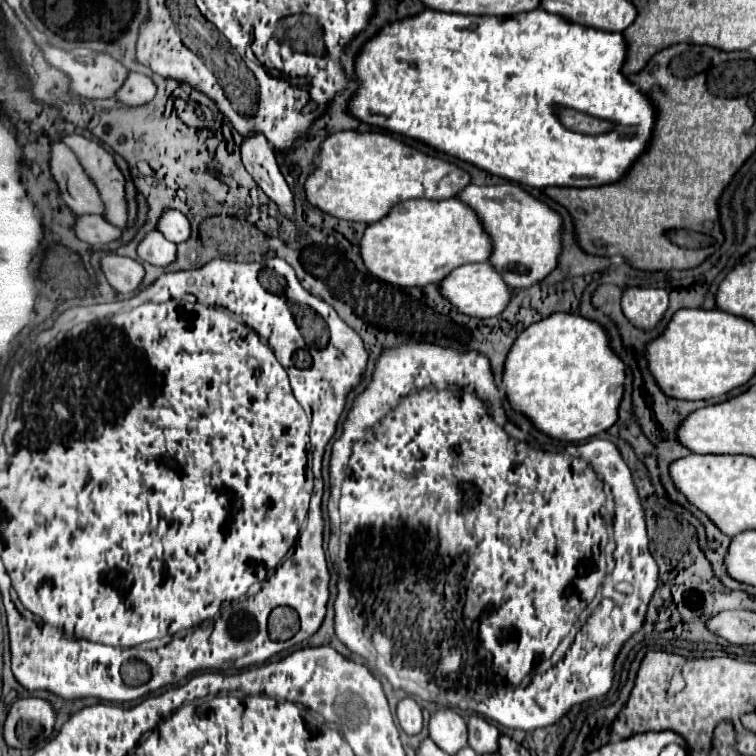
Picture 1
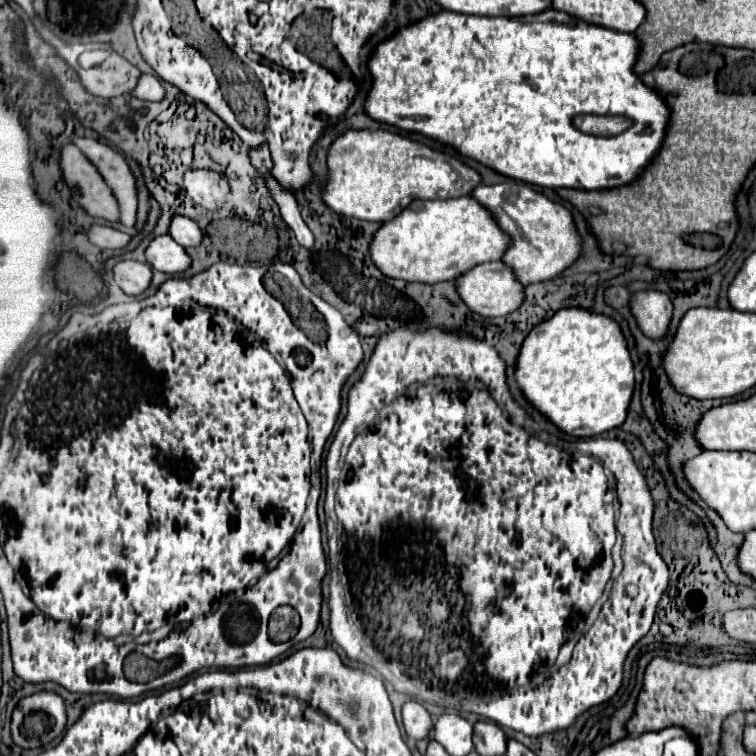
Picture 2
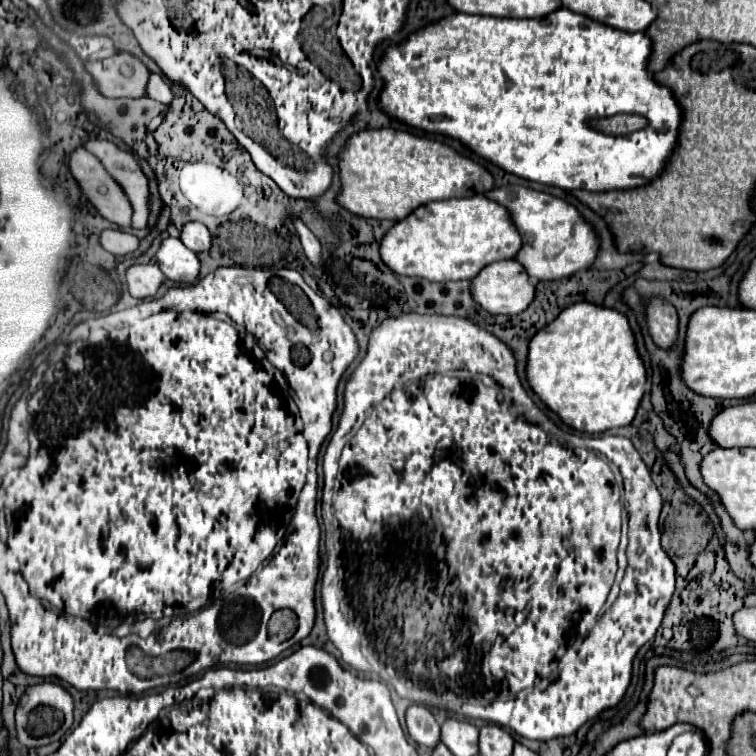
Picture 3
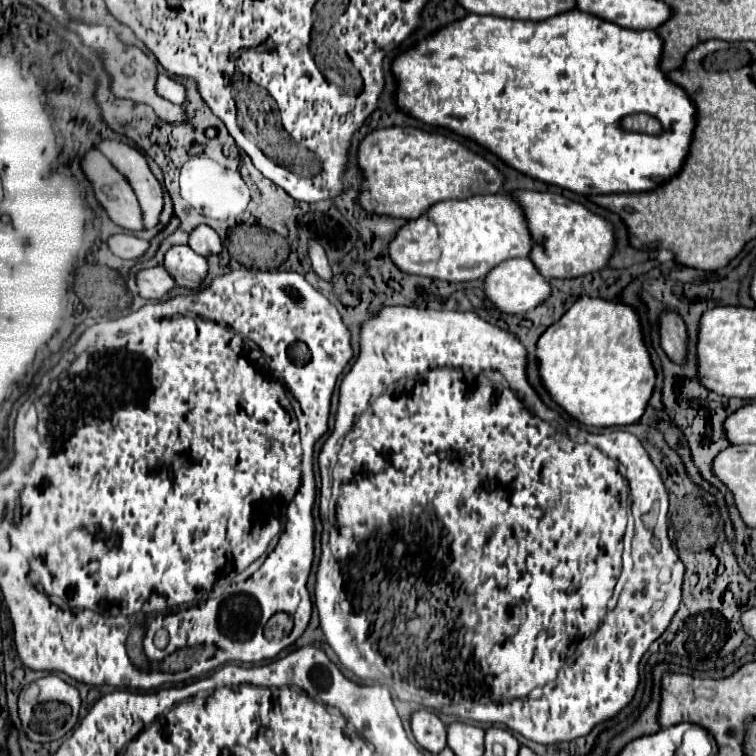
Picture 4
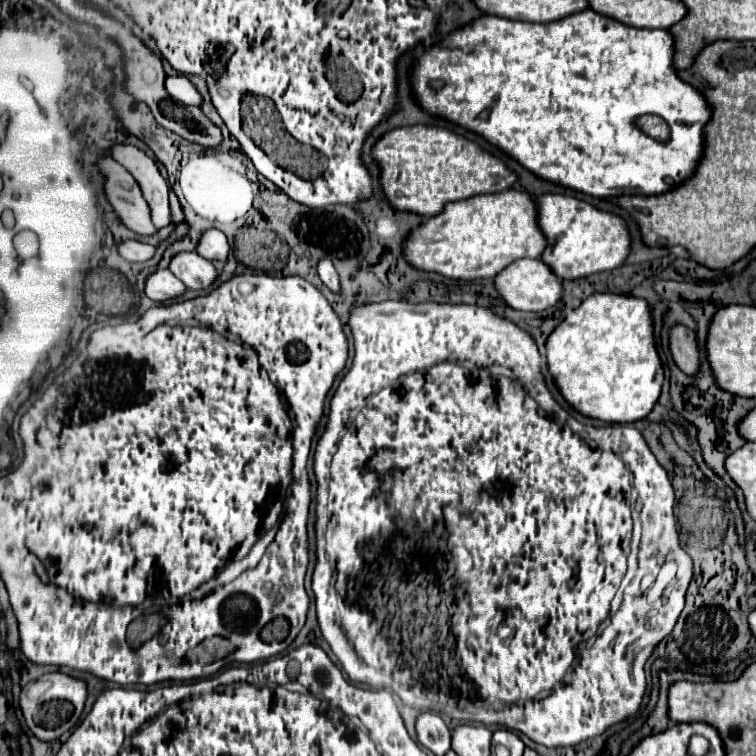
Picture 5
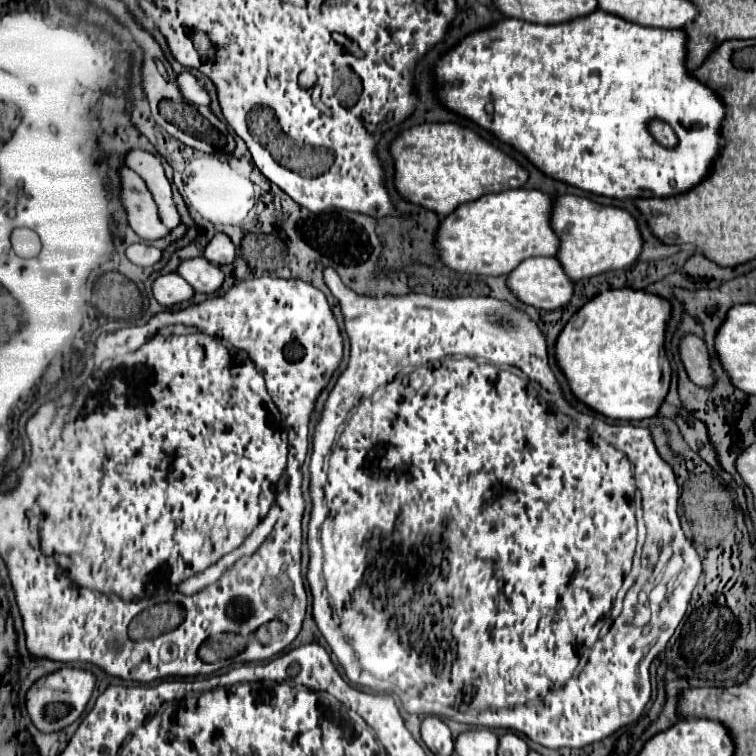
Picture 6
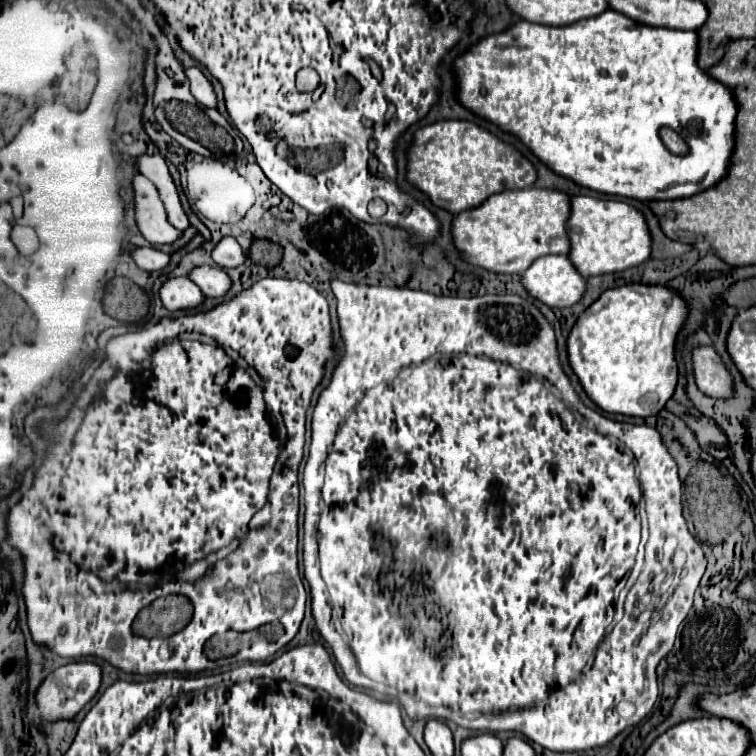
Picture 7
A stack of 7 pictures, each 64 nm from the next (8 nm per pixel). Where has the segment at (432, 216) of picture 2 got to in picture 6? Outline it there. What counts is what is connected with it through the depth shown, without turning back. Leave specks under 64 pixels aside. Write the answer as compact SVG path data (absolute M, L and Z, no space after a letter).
M504 190L500 194L486 194L476 202L462 204L448 214L438 232L438 250L446 266L456 272L502 276L512 272L516 264L522 264L532 256L556 256L560 240L552 232L552 204L556 194L540 190Z

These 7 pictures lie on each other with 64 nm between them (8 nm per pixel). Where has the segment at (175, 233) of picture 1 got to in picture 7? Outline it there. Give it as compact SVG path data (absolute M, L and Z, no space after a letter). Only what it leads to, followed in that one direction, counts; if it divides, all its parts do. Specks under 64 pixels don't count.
M222 238L212 252L212 258L220 268L238 268L246 264L246 252L234 238Z

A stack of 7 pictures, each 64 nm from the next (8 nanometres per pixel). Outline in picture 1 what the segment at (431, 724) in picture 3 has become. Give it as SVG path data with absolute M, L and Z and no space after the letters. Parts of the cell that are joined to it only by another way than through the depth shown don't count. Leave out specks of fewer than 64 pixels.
M404 698L398 702L398 720L402 730L408 736L420 734L420 730L424 728L424 716L422 716L422 708L416 704L416 700L412 698Z

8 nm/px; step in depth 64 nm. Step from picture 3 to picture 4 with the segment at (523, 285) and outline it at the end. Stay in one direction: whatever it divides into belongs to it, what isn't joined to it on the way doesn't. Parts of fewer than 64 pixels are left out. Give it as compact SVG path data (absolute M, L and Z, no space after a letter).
M512 258L498 264L494 270L488 272L484 280L484 290L490 302L508 314L530 312L536 306L540 306L540 302L548 300L548 296L552 294L552 286L548 284L548 278L540 276L540 270L536 270L536 266L528 258Z

